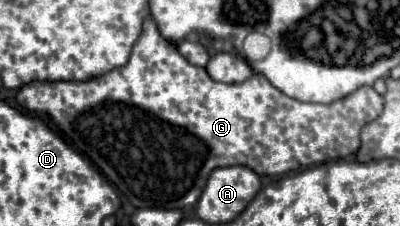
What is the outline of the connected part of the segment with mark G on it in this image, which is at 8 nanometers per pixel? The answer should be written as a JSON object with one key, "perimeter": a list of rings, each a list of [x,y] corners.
{"perimeter":[[[148,16],[144,20],[144,26],[142,26],[142,34],[138,38],[138,42],[134,44],[134,50],[130,54],[130,60],[126,66],[122,68],[116,68],[116,70],[110,70],[102,76],[94,76],[94,78],[88,78],[88,80],[70,80],[70,82],[30,82],[26,86],[22,86],[16,94],[16,100],[20,106],[32,110],[32,112],[38,112],[38,114],[48,114],[60,128],[64,140],[76,148],[80,154],[84,154],[86,158],[90,158],[106,176],[112,184],[116,184],[122,194],[126,194],[126,198],[136,206],[136,208],[166,208],[166,210],[182,210],[182,208],[190,208],[198,202],[200,194],[202,194],[202,188],[206,184],[206,178],[208,174],[214,170],[214,168],[220,168],[220,166],[234,166],[234,164],[242,164],[250,170],[254,170],[258,176],[280,176],[280,174],[286,174],[286,172],[292,172],[292,170],[298,170],[302,166],[314,166],[314,164],[324,164],[324,162],[330,162],[330,160],[344,160],[348,158],[350,154],[356,154],[356,150],[360,148],[360,128],[366,124],[366,122],[372,122],[374,118],[378,118],[382,114],[382,106],[384,106],[384,98],[380,94],[376,94],[376,90],[372,86],[362,86],[358,88],[356,92],[344,96],[342,100],[336,100],[336,102],[330,102],[330,104],[314,104],[314,102],[300,102],[296,98],[290,98],[286,96],[284,92],[280,92],[278,88],[274,88],[262,74],[254,74],[250,76],[246,82],[242,84],[224,84],[224,82],[216,82],[208,76],[208,72],[200,66],[194,66],[190,64],[176,48],[176,44],[168,42],[152,16]]]}

